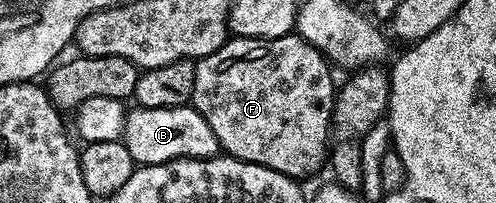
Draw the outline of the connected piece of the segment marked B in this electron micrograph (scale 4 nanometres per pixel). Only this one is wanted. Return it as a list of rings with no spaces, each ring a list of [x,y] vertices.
[[[133,108],[128,114],[126,131],[122,138],[124,145],[134,155],[137,166],[165,165],[171,161],[209,161],[221,152],[218,135],[210,131],[210,123],[198,115],[198,111],[183,109]]]

